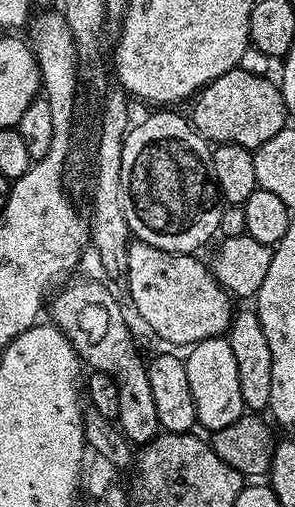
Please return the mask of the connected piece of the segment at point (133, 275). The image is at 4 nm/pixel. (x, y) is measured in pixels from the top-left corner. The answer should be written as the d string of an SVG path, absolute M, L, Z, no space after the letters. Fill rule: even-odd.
M132 240L125 274L130 304L166 344L190 347L210 337L224 336L231 328L232 298L206 264L186 253L161 251L144 241Z

